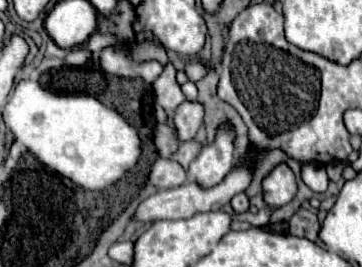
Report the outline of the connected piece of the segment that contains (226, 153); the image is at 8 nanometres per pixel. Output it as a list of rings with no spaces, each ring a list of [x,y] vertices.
[[[223,122],[217,132],[215,140],[199,152],[199,156],[189,166],[189,180],[201,182],[201,186],[209,188],[219,184],[229,170],[233,168],[233,152],[235,152],[235,128],[231,122]]]

